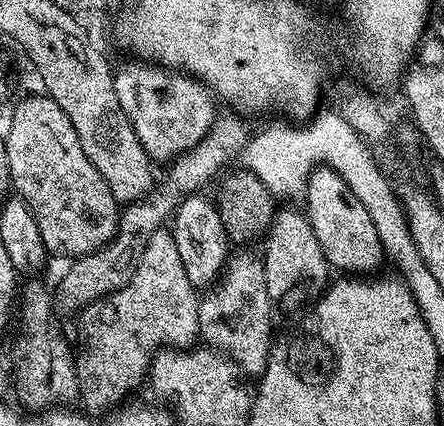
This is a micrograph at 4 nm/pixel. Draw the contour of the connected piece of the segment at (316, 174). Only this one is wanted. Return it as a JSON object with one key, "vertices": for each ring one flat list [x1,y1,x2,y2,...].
{"vertices":[[319,165,312,172,306,184,304,212,310,220,316,243,324,251,326,261,335,270,346,275,374,275,379,272,378,264,384,261,380,235,376,235,376,223,368,215,368,207,352,195,348,183,340,179,335,169]]}

